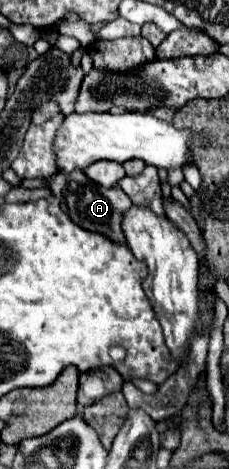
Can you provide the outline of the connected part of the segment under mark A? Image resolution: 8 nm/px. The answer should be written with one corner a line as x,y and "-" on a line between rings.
73,170
73,172
57,172
55,176
51,176
49,178
49,188
55,194
55,198
59,198
61,210
67,212
67,216
75,224
79,224
85,230
103,234
117,244
125,244
125,234
121,230
121,220
123,220
123,214
127,212
127,208
131,208
133,204
131,204
129,196
119,186
113,186
113,188
97,186
81,170

